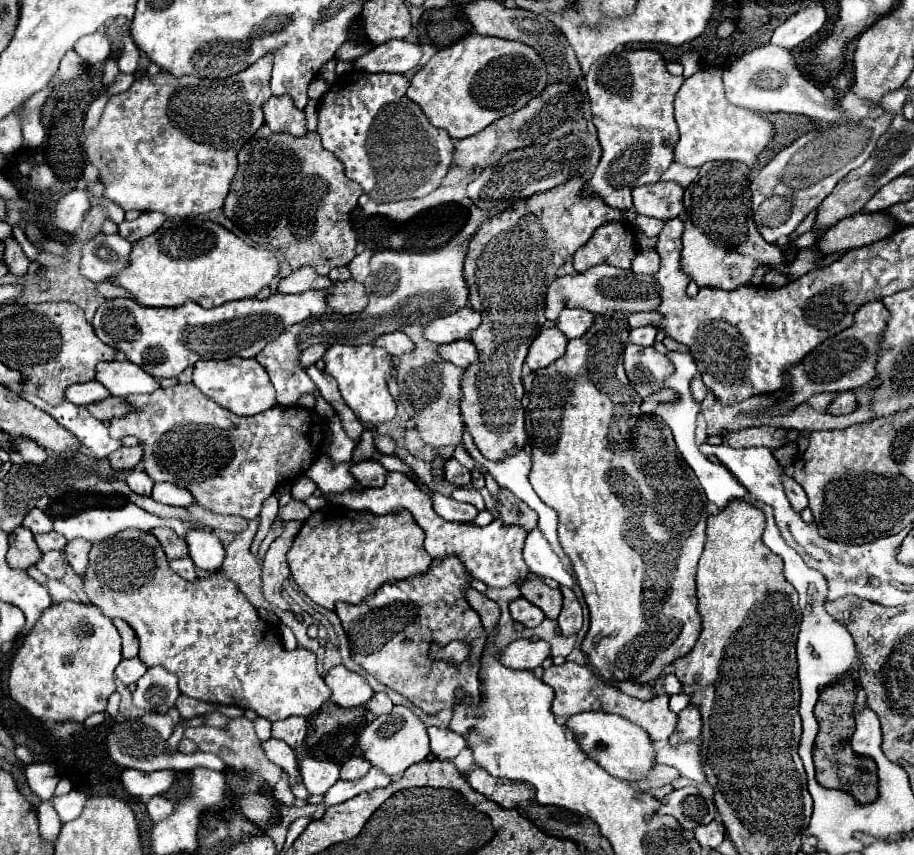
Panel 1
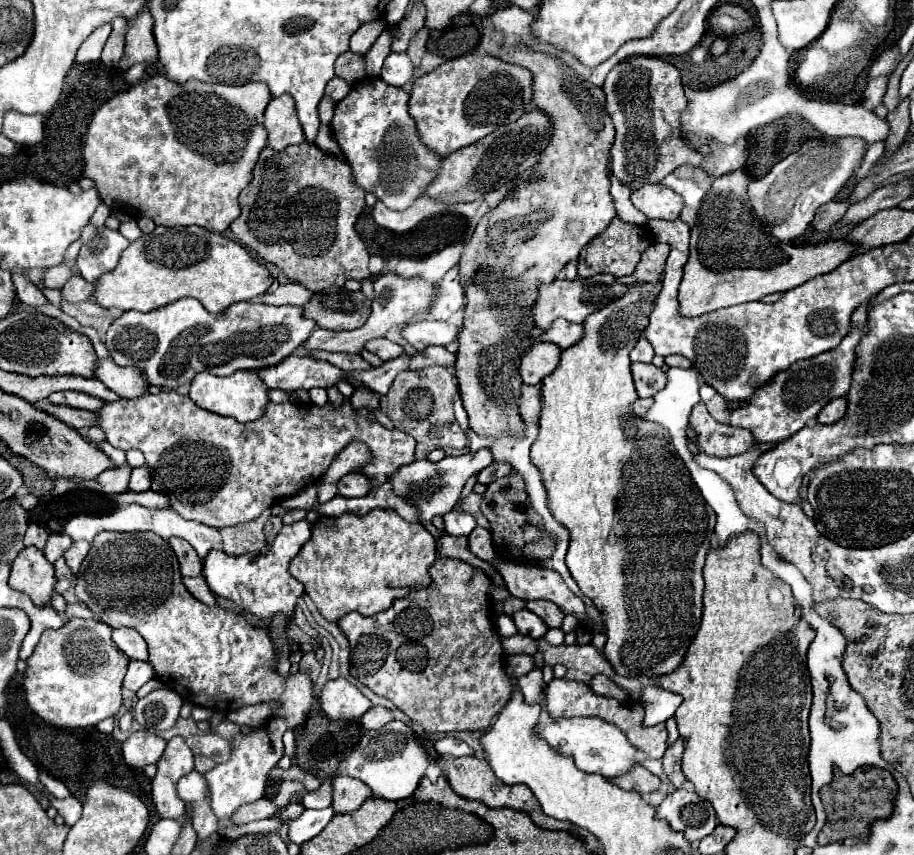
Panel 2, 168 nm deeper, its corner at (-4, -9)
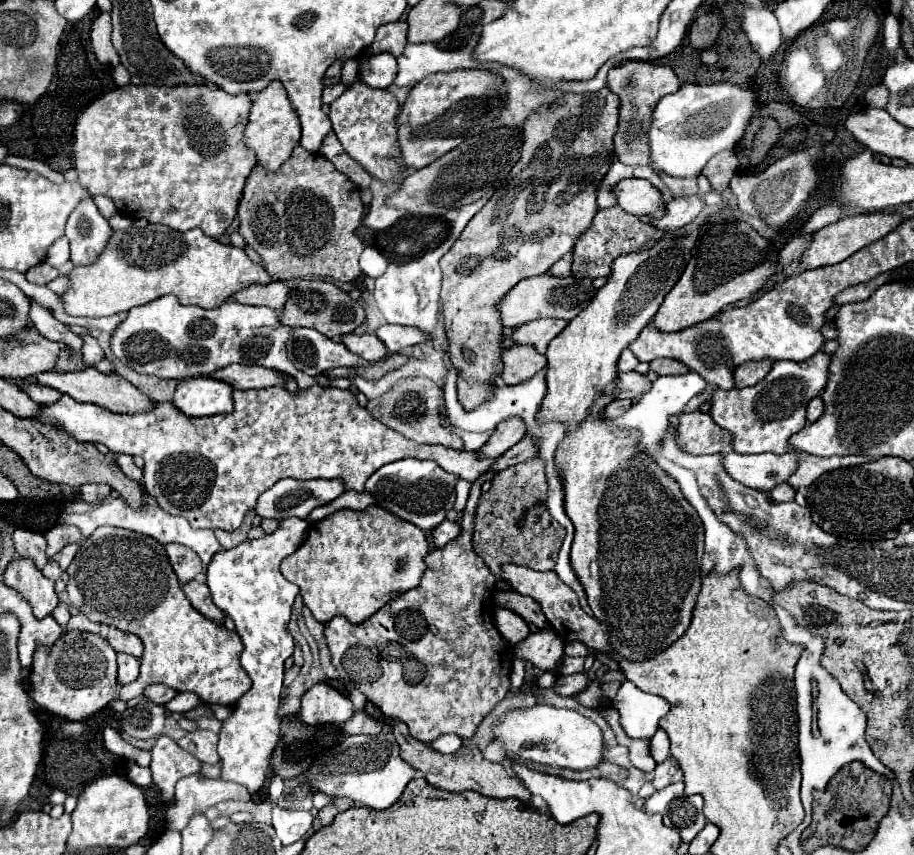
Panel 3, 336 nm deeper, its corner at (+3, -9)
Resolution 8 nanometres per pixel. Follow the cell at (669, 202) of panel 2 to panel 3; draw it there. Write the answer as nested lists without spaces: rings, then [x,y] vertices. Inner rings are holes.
[[[623,179],[615,185],[617,203],[631,215],[653,215],[661,211],[661,191],[645,179]]]

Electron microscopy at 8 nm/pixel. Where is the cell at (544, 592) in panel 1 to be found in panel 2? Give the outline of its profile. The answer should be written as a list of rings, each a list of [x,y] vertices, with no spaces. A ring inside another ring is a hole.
[[[526,601],[526,609],[536,613],[548,627],[560,627],[562,625],[562,615],[560,609],[554,603],[548,601]]]

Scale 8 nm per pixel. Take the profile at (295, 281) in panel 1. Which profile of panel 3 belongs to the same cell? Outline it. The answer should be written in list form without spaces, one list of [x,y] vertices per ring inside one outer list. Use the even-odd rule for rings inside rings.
[[[271,281],[269,285],[251,285],[235,293],[231,299],[243,305],[265,305],[279,311],[285,305],[287,297],[289,297],[289,287],[283,281]]]

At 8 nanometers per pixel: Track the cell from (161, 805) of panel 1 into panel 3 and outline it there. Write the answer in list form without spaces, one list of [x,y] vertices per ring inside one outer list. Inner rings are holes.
[[[161,735],[151,749],[151,779],[159,787],[163,813],[173,805],[173,791],[175,783],[181,777],[199,773],[201,761],[195,759],[189,751],[181,749],[171,737]]]

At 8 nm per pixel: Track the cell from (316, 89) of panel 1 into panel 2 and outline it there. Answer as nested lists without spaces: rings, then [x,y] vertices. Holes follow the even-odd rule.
[[[324,97],[322,101],[320,101],[320,121],[324,123],[324,125],[330,125],[332,123],[332,113],[334,113],[334,101],[330,101],[330,97]]]

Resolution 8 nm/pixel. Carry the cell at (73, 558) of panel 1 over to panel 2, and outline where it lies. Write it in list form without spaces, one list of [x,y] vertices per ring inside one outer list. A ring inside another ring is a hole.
[[[74,541],[74,543],[72,543],[72,547],[64,553],[66,565],[70,567],[70,571],[72,571],[72,573],[78,573],[80,565],[82,565],[82,561],[84,561],[86,553],[88,553],[88,549],[90,549],[90,543],[88,543],[88,541]]]

